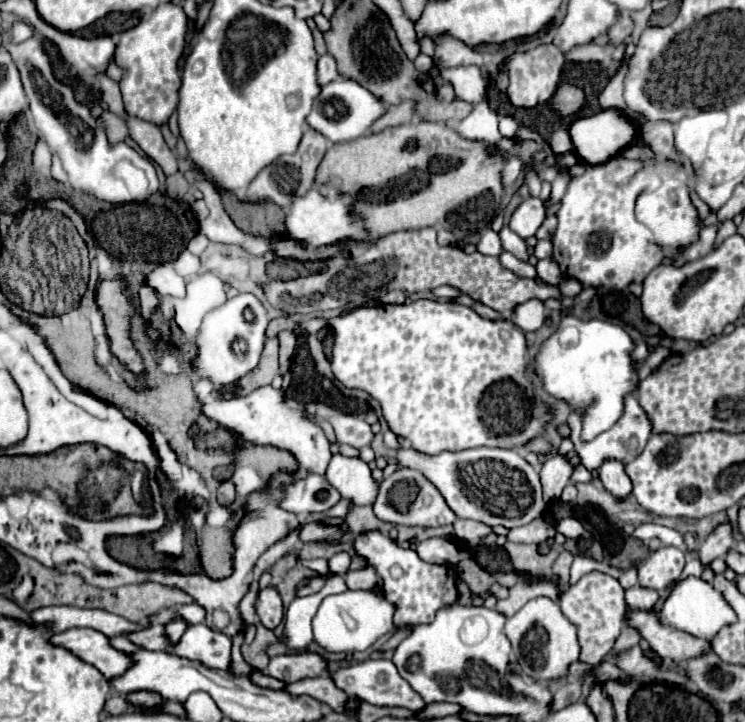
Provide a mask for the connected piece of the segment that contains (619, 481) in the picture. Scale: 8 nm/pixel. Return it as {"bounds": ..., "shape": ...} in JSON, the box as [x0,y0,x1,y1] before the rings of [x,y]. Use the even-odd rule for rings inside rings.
{"bounds":[598,462,632,498],"shape":[[[602,462],[602,466],[598,468],[598,478],[602,480],[604,488],[608,492],[612,492],[616,498],[626,498],[630,496],[632,490],[632,482],[624,472],[624,464],[622,462]]]}

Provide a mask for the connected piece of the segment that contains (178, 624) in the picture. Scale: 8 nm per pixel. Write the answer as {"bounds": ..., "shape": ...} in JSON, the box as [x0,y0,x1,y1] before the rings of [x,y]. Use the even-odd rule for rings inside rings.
{"bounds":[166,620,186,642],"shape":[[[174,620],[174,622],[166,624],[166,634],[170,636],[170,640],[172,640],[172,642],[180,640],[180,636],[184,634],[184,630],[186,630],[186,624],[184,624],[182,620]]]}

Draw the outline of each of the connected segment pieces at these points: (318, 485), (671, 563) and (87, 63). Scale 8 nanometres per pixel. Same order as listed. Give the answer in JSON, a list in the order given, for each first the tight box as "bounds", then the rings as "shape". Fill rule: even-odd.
[{"bounds":[280,474,338,514],"shape":[[[310,474],[306,480],[298,480],[286,488],[286,498],[280,506],[294,514],[322,514],[338,502],[338,490],[334,490],[334,486],[330,486],[330,482],[324,476]]]},{"bounds":[638,546,684,590],"shape":[[[664,546],[638,562],[640,586],[662,590],[674,582],[684,568],[684,552],[674,546]]]},{"bounds":[32,16,118,82],"shape":[[[32,16],[32,24],[36,26],[36,30],[48,38],[50,42],[54,42],[58,46],[58,52],[62,56],[62,60],[70,66],[70,70],[74,74],[80,74],[82,78],[86,78],[88,82],[94,80],[92,76],[96,72],[104,72],[108,60],[114,54],[114,46],[118,42],[118,36],[96,36],[96,38],[82,38],[76,34],[66,34],[60,32],[52,26],[48,26],[46,22],[40,22],[40,16]]]}]

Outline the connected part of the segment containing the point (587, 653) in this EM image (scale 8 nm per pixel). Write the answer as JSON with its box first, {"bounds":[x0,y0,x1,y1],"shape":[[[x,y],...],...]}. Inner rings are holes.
{"bounds":[560,572,626,666],"shape":[[[590,572],[560,594],[560,606],[562,606],[564,616],[568,616],[568,620],[572,620],[580,630],[578,634],[580,658],[578,660],[590,666],[600,664],[600,660],[604,660],[610,654],[624,626],[626,602],[624,602],[624,588],[620,586],[620,582],[604,572]]]}

